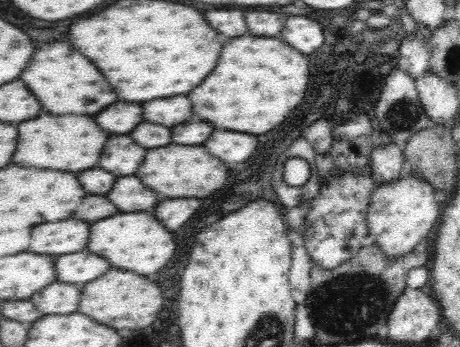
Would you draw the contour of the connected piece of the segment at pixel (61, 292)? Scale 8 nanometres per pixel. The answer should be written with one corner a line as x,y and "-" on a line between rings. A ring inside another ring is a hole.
51,283
45,289
37,291
31,301
41,315
67,315
77,311
79,287
65,283

